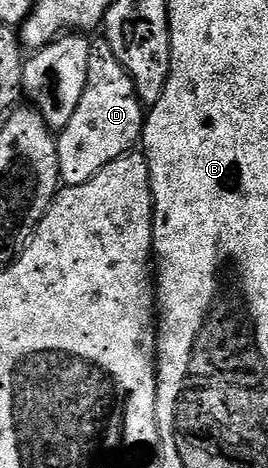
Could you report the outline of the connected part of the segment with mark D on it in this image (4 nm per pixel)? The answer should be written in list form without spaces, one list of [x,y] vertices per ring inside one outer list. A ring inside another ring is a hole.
[[[96,39],[89,50],[89,82],[85,82],[85,94],[81,94],[81,102],[73,113],[73,118],[69,118],[69,126],[65,126],[57,136],[60,181],[68,188],[81,186],[114,160],[126,156],[140,143],[144,119],[145,105],[139,101],[133,78],[129,78],[125,66],[117,62],[117,54],[113,54],[106,39]]]

